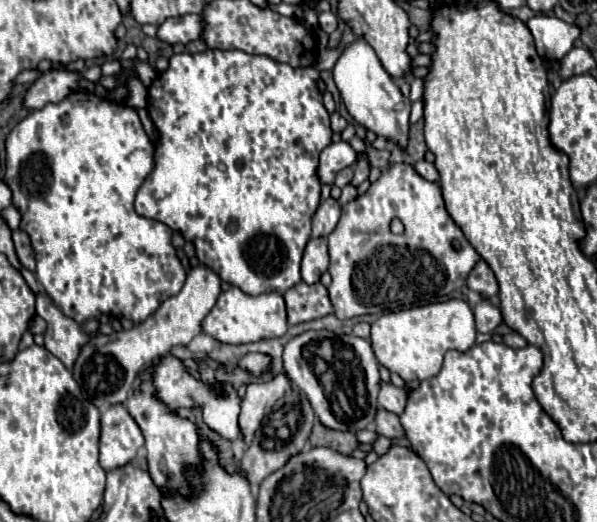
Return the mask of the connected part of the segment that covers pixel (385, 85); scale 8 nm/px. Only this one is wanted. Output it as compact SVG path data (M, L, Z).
M358 36L350 46L342 50L332 72L346 110L354 116L354 120L378 136L386 136L390 142L404 148L408 140L410 100L402 96L396 82L390 78L390 74L386 74L372 46L362 36Z

